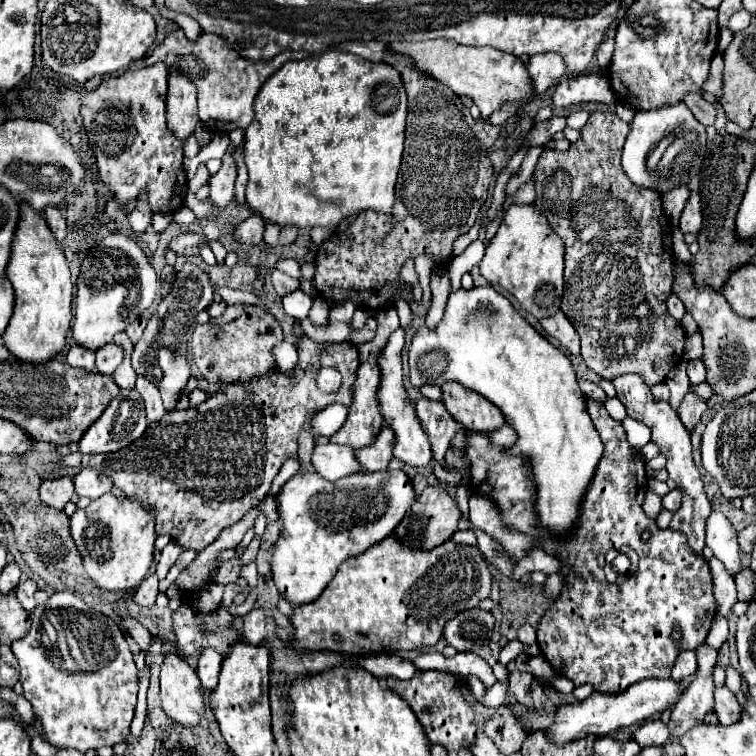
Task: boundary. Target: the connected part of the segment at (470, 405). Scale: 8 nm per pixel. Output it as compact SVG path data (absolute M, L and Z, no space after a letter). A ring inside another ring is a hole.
M445 382L441 390L443 390L443 404L447 412L465 430L493 432L505 424L505 418L501 418L501 412L489 400L481 398L481 394L457 382Z

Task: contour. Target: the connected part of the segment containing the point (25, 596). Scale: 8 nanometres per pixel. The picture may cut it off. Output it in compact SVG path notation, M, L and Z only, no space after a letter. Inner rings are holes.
M27 578L27 580L21 580L21 582L17 584L17 588L15 588L15 594L17 594L21 606L23 606L27 612L31 612L31 610L35 608L35 598L33 598L35 590L37 590L37 584L35 584L33 580L29 580L29 578Z

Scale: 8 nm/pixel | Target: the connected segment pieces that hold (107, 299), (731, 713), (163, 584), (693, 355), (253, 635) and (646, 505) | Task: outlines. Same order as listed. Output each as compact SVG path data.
M121 232L109 234L81 264L75 296L73 340L91 350L109 344L117 332L123 332L145 308L151 306L157 286L157 274L137 240Z
M727 686L715 688L715 714L723 726L729 726L741 720L741 706Z
M193 549L184 551L170 568L165 579L159 582L159 591L166 592L166 590L174 584L177 576L197 557L197 555L198 552Z
M699 332L687 334L686 341L687 344L685 344L683 358L686 360L701 359L701 356L703 356L703 344L701 344L701 334L699 334Z
M253 608L249 614L243 616L243 642L259 646L265 638L265 618L261 608Z
M653 491L645 493L645 502L643 502L643 510L649 518L657 518L662 509L662 499Z

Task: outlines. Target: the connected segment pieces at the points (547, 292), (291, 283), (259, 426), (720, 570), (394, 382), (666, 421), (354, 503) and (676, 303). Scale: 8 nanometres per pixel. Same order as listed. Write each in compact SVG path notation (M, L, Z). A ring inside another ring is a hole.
M533 204L509 206L495 238L487 244L485 256L479 264L481 276L489 284L497 284L513 294L519 304L537 320L553 316L559 310L563 296L563 242L549 230L545 216Z
M277 270L271 272L271 284L275 286L275 292L279 296L285 296L287 292L293 292L293 290L299 288L299 282L295 278L291 278L291 276L283 274L283 272L277 272Z
M293 324L293 330L297 336L295 346L299 352L299 362L293 372L285 374L269 370L261 378L221 384L219 390L197 408L173 410L167 412L159 422L151 422L149 430L145 430L145 434L137 442L129 444L123 450L117 450L113 454L75 452L65 456L61 464L71 468L91 466L101 474L107 474L113 480L115 488L119 488L123 494L135 496L137 500L155 506L157 534L171 534L171 538L183 548L203 550L217 538L223 528L239 522L247 510L255 508L265 498L283 462L297 454L297 438L309 414L323 410L329 404L353 404L353 386L359 368L359 348L351 342L315 342L303 332L301 324ZM323 366L333 366L341 372L343 384L339 392L325 394L317 388L315 380Z
M717 558L709 560L709 568L713 574L713 594L717 598L717 614L727 616L729 608L737 602L735 580L729 578L727 570L721 566L721 562Z
M397 328L385 350L381 350L379 354L379 368L381 368L381 386L379 386L379 404L381 404L381 412L385 416L385 422L387 426L393 428L395 432L395 458L399 458L401 462L405 462L407 466L413 466L413 468L425 468L431 458L433 458L433 452L431 452L431 442L427 438L427 434L423 432L415 412L413 412L413 406L411 402L407 400L407 394L405 394L405 386L403 386L403 366L401 366L401 352L403 352L403 346L405 346L405 332L401 328Z
M625 374L625 376L615 378L613 386L617 390L617 398L625 404L627 414L651 428L651 440L657 442L657 446L661 448L661 454L667 456L669 478L673 478L677 488L683 490L683 506L673 514L669 528L683 532L689 538L691 548L697 554L701 554L701 550L705 546L705 518L711 514L711 504L705 496L699 470L697 470L697 466L693 464L693 458L691 458L691 440L689 440L687 428L681 424L679 414L669 406L669 402L657 400L651 394L651 390L645 386L645 382L641 382L641 378L637 378L633 374Z
M403 470L351 474L337 482L329 482L315 472L299 472L277 496L283 530L275 544L271 572L279 594L291 606L319 598L339 564L393 534L413 498L413 486Z
M675 294L669 296L669 300L667 300L667 308L669 308L669 314L671 314L675 320L681 320L683 314L685 314L685 306L683 306L683 302L681 302Z

